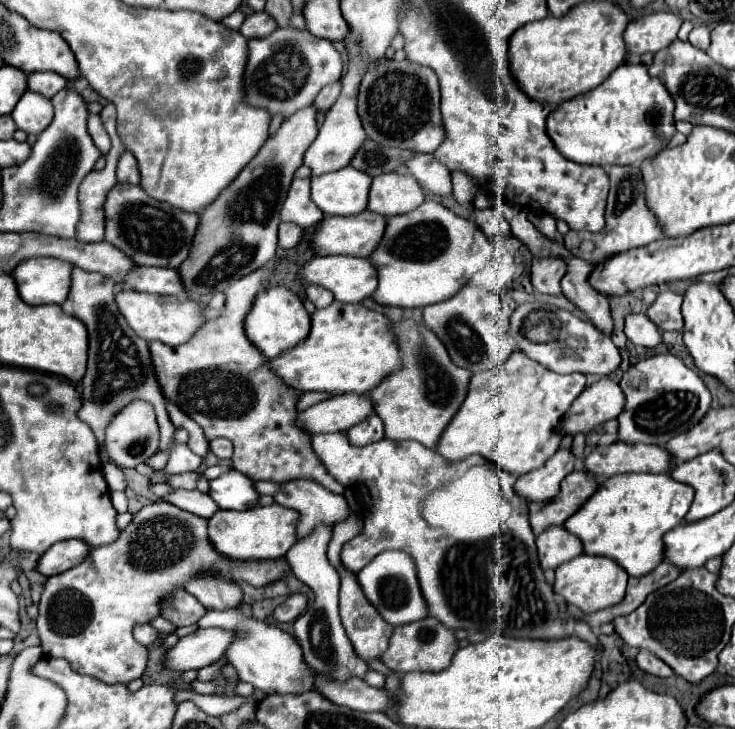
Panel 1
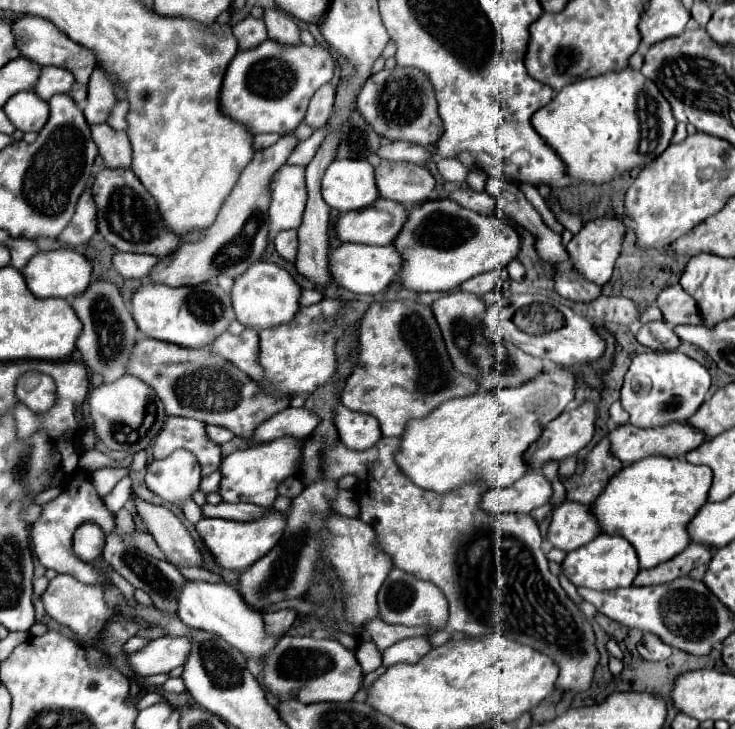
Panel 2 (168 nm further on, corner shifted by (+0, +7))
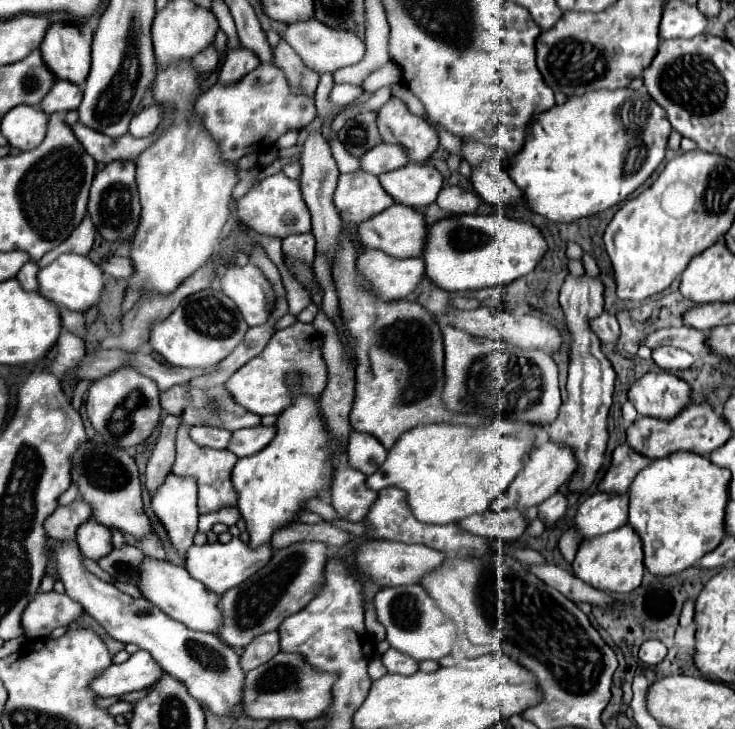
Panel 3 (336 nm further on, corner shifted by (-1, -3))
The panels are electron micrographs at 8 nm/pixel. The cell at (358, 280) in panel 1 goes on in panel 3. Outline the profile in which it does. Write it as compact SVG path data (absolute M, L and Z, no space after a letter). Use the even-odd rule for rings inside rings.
M363 250L355 262L357 272L381 300L401 300L411 294L423 278L421 258L393 258L379 250Z

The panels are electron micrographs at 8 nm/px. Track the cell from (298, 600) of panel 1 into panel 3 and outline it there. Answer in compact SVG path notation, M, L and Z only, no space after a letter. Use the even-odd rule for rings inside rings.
M265 632L245 648L245 654L241 656L241 668L245 672L265 664L269 658L273 658L279 652L279 632Z

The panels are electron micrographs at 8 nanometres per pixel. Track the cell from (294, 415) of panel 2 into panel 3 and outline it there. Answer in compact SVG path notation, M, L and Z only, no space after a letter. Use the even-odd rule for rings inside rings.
M255 426L255 428L243 428L233 432L233 440L229 442L229 450L243 458L261 452L277 434L275 426Z

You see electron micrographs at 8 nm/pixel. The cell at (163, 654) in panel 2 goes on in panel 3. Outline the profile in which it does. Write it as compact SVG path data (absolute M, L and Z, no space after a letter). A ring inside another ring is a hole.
M137 650L127 662L111 664L97 680L93 680L91 688L101 698L121 696L153 686L163 674L163 668L149 652Z

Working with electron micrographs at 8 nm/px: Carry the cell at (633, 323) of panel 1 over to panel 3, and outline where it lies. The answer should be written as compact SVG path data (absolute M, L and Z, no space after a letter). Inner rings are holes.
M673 346L653 348L651 358L663 370L685 370L685 368L689 368L693 364L693 356L689 352L673 348Z

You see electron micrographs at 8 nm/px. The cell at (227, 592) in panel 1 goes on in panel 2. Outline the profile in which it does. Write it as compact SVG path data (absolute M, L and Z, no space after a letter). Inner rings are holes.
M132 496L136 514L144 522L148 534L154 536L156 544L164 550L164 554L180 564L186 566L202 566L202 556L188 534L186 526L164 506L154 506L140 496Z

